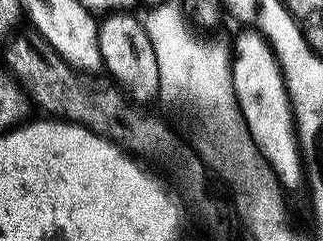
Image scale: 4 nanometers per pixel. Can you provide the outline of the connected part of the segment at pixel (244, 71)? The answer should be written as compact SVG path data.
M243 29L243 32L235 39L235 55L233 51L233 62L231 63L231 80L233 81L233 89L235 90L235 101L239 106L239 113L241 116L241 122L248 135L251 136L251 142L255 144L255 150L259 152L260 155L265 157L266 166L272 167L275 170L274 178L278 180L284 188L295 187L300 182L301 184L305 179L305 164L301 158L301 148L299 146L299 141L296 132L293 130L293 116L291 113L291 98L287 96L287 82L283 79L283 70L279 67L279 60L275 58L275 50L271 47L271 44L267 42L262 33L258 29Z

